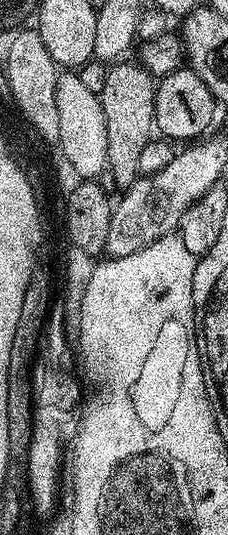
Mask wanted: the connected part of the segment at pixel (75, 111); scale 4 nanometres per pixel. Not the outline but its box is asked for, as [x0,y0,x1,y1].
[56,70,108,180]

